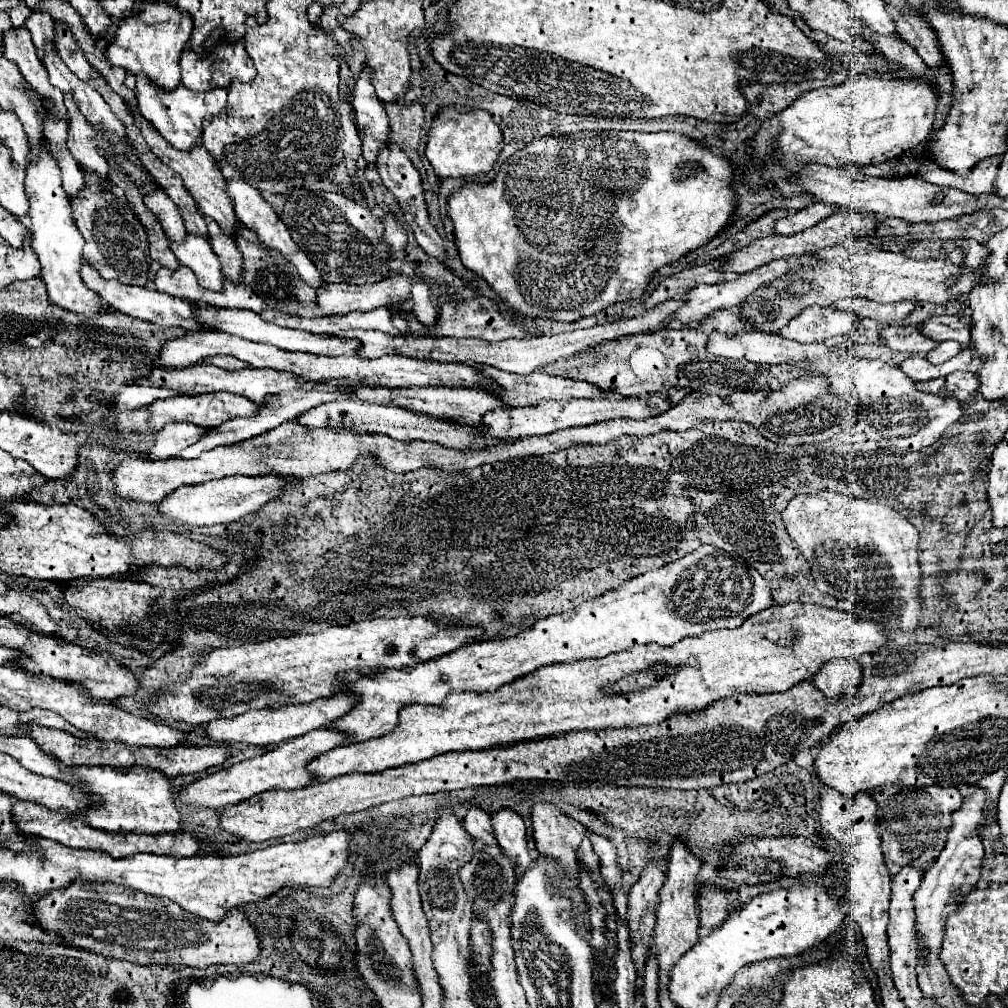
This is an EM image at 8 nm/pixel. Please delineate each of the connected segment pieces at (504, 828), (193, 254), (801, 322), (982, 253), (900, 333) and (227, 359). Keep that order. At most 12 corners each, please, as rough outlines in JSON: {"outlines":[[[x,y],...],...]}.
{"outlines":[[[512,809],[492,815],[496,841],[516,865],[532,863],[524,819]],[[188,233],[170,243],[180,265],[196,273],[202,287],[222,289],[218,255],[204,237]],[[812,305],[778,335],[822,343],[852,333],[854,313]],[[948,241],[942,255],[962,247],[964,265],[976,271],[986,263],[988,247],[976,241]],[[884,327],[882,345],[926,355],[936,347],[918,327]],[[212,357],[210,363],[224,369],[242,369],[244,361],[230,357]]]}

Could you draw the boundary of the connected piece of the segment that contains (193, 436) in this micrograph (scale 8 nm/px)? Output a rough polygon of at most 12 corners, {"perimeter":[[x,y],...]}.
{"perimeter":[[192,423],[164,425],[146,459],[170,459],[198,441]]}

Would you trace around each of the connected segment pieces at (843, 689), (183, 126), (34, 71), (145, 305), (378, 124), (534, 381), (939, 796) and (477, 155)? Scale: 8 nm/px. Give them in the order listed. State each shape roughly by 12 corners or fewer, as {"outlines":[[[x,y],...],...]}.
{"outlines":[[[826,661],[814,685],[828,697],[852,695],[862,679],[858,661]],[[136,81],[144,119],[176,149],[200,145],[226,89],[194,93]],[[28,29],[4,33],[4,55],[30,87],[66,119],[62,91],[50,85]],[[88,261],[80,277],[106,305],[160,327],[198,331],[192,303],[106,281]],[[372,69],[354,85],[362,157],[376,161],[390,139],[384,105],[376,97]],[[482,369],[510,407],[552,399],[598,399],[610,391],[536,369],[528,375]],[[956,787],[872,795],[890,873],[944,849]],[[442,109],[426,157],[438,177],[480,177],[504,149],[492,115]]]}

